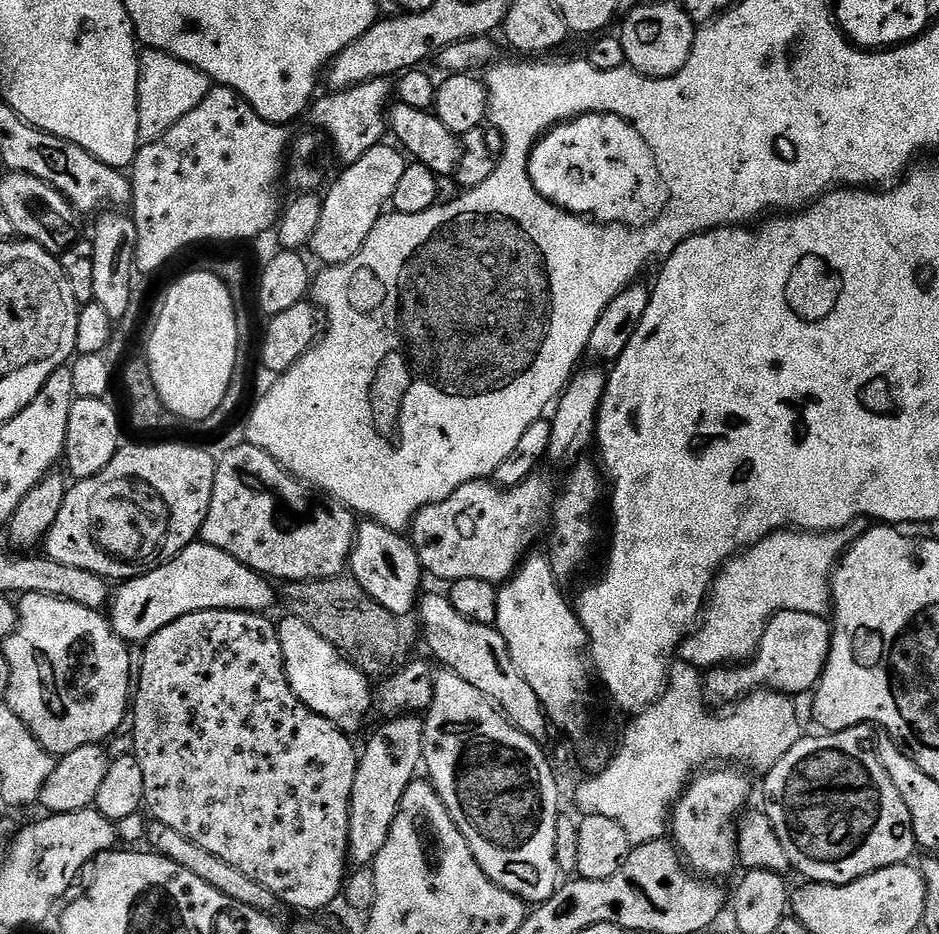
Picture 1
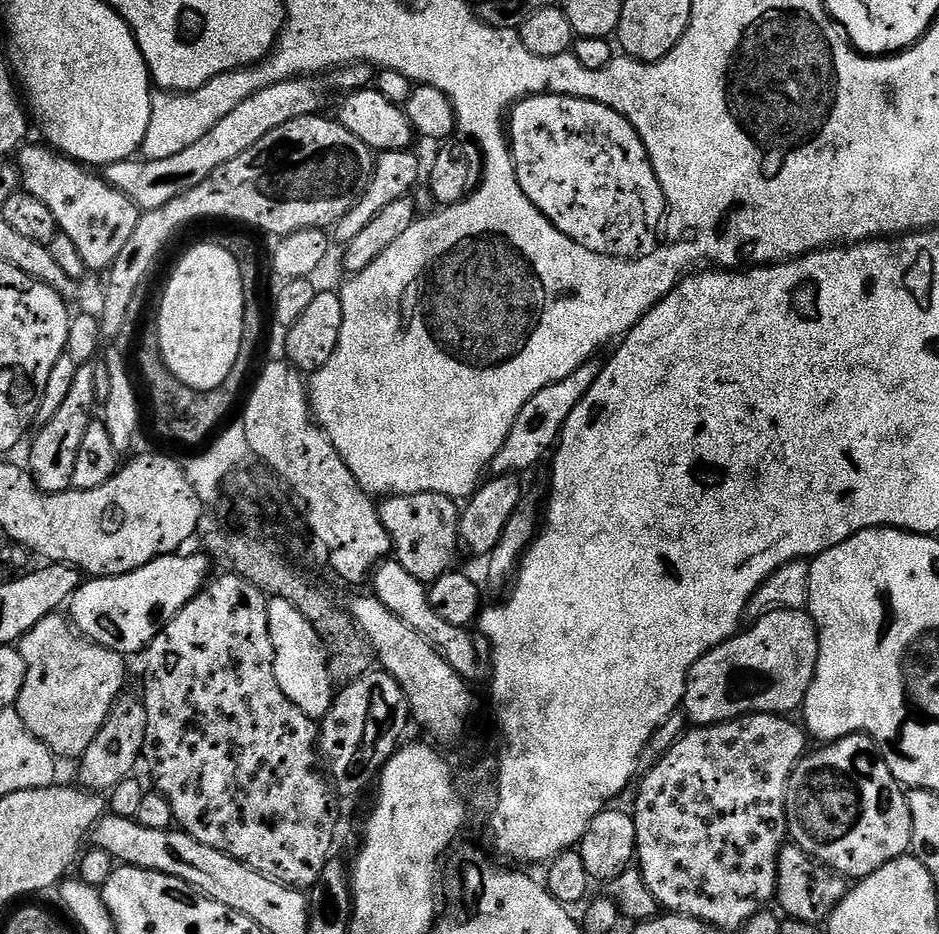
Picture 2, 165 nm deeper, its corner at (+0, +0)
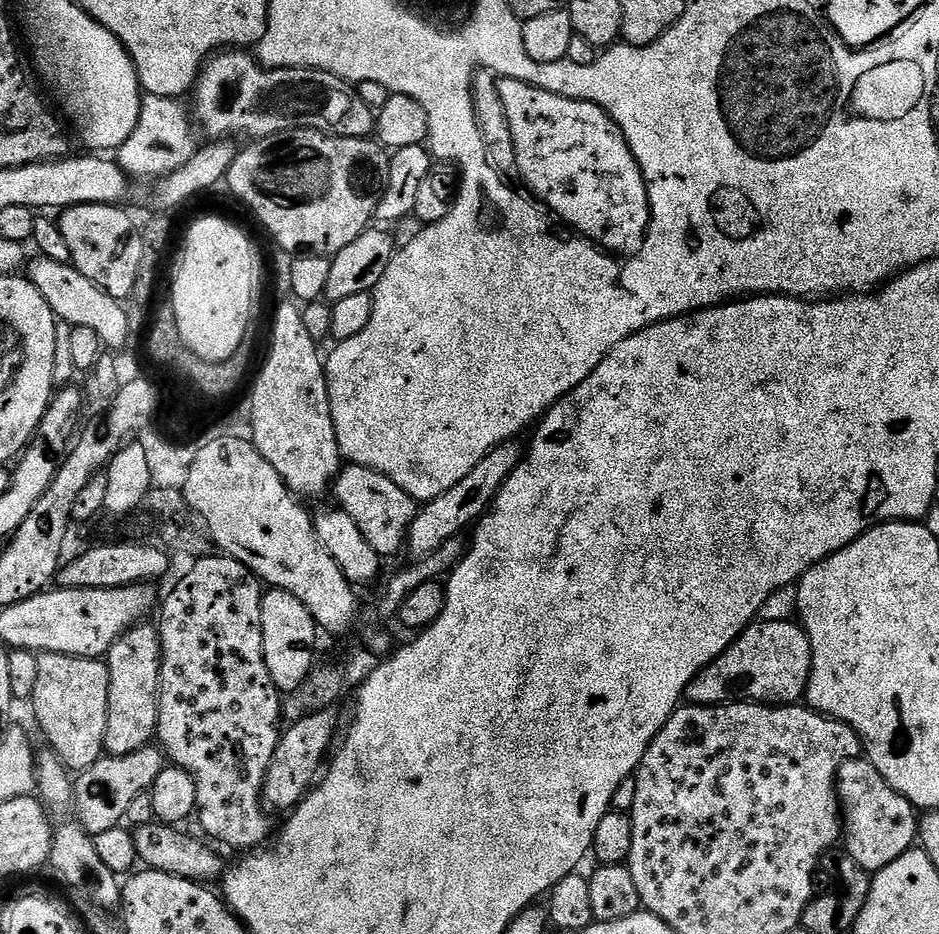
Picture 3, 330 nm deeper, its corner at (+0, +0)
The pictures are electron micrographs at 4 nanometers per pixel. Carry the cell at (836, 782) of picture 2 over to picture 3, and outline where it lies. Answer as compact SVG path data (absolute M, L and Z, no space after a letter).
M866 758L846 760L836 777L836 790L842 809L842 844L854 862L869 874L880 872L894 858L906 854L918 840L918 812L878 774Z

